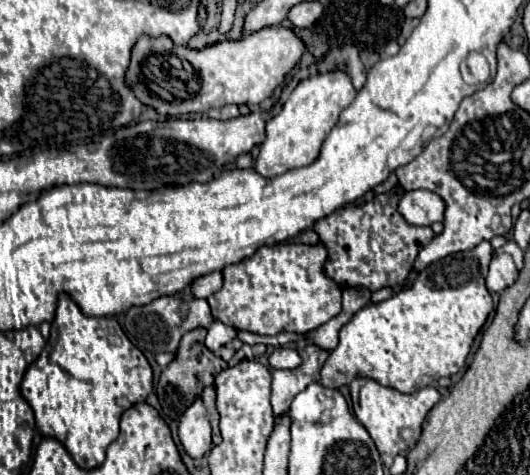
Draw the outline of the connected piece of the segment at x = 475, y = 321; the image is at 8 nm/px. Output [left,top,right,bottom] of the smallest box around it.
[321,242,493,392]

